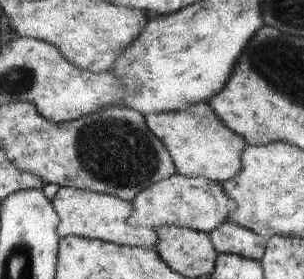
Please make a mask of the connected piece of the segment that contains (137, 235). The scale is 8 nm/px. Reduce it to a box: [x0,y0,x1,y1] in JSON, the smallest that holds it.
[54,187,160,249]

